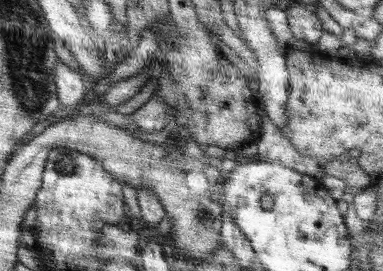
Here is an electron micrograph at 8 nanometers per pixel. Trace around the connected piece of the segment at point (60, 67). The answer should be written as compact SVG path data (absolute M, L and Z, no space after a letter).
M60 59L55 66L54 83L57 84L58 101L67 108L80 107L87 103L85 95L94 84L91 77L71 70Z

